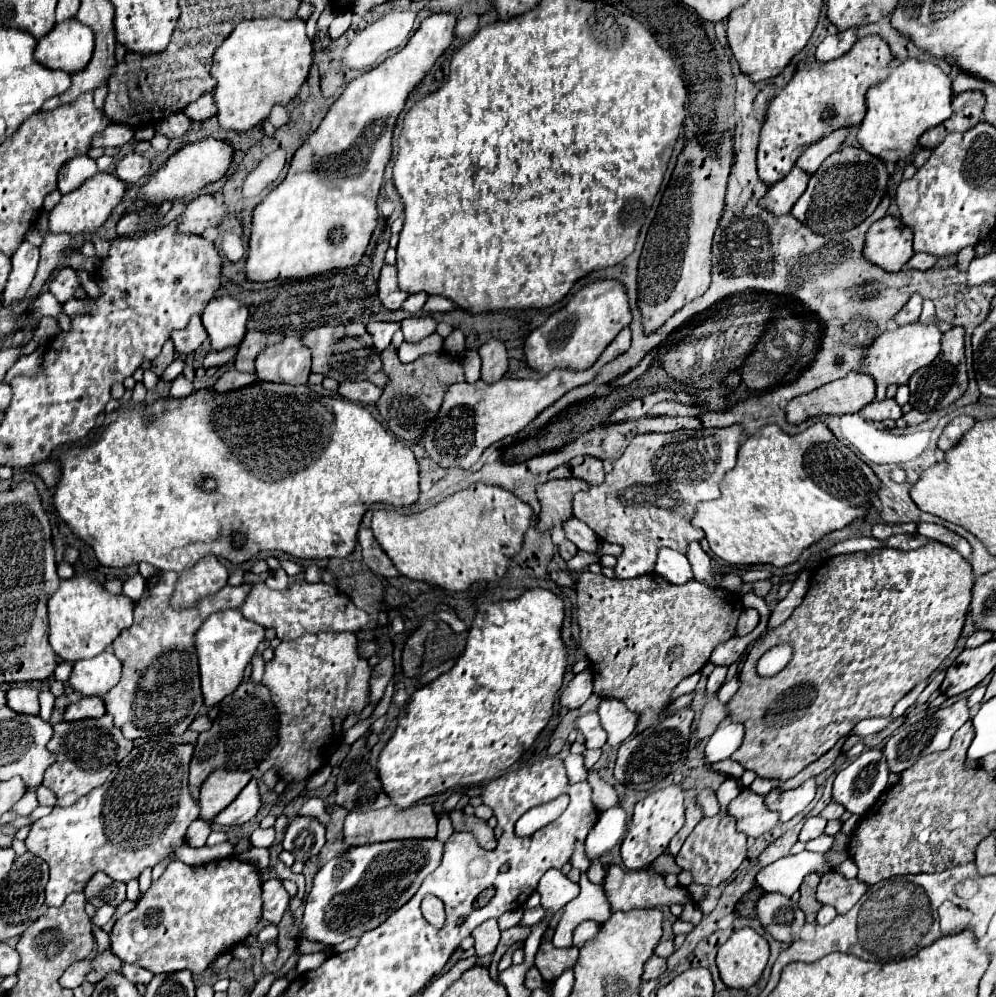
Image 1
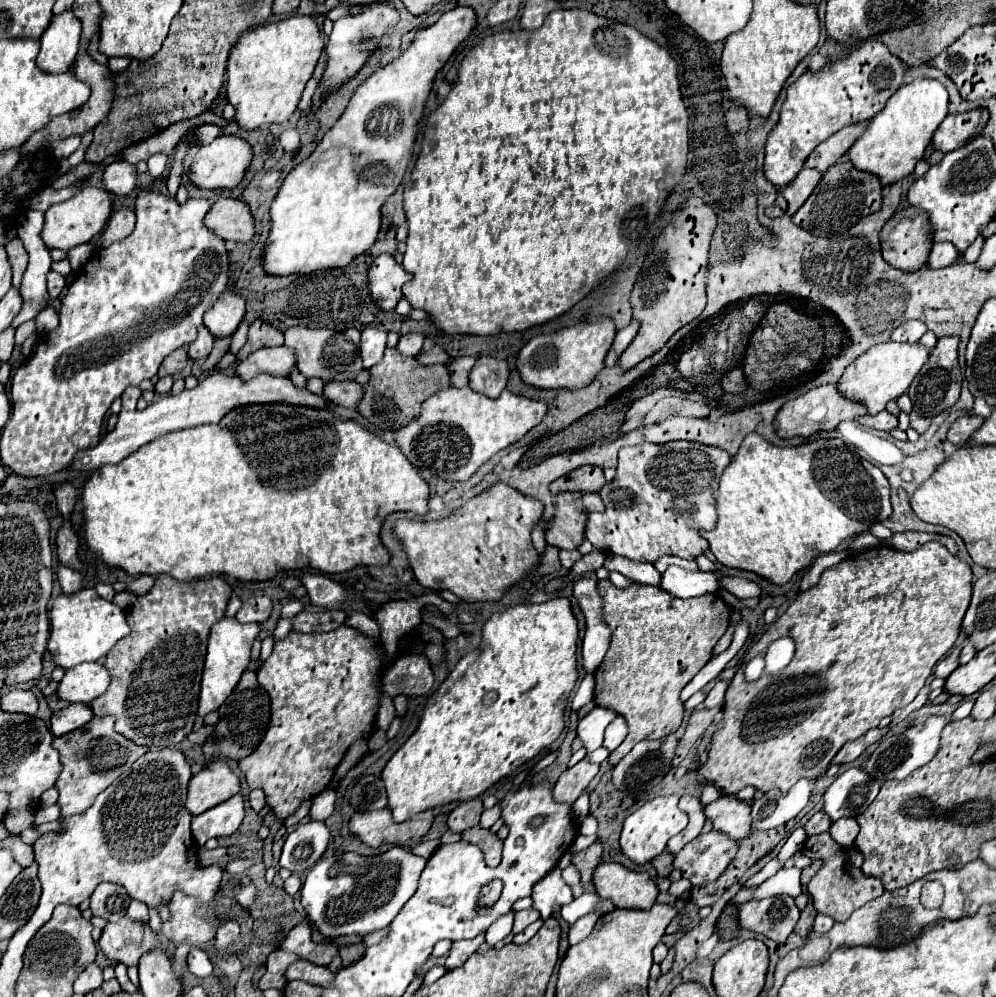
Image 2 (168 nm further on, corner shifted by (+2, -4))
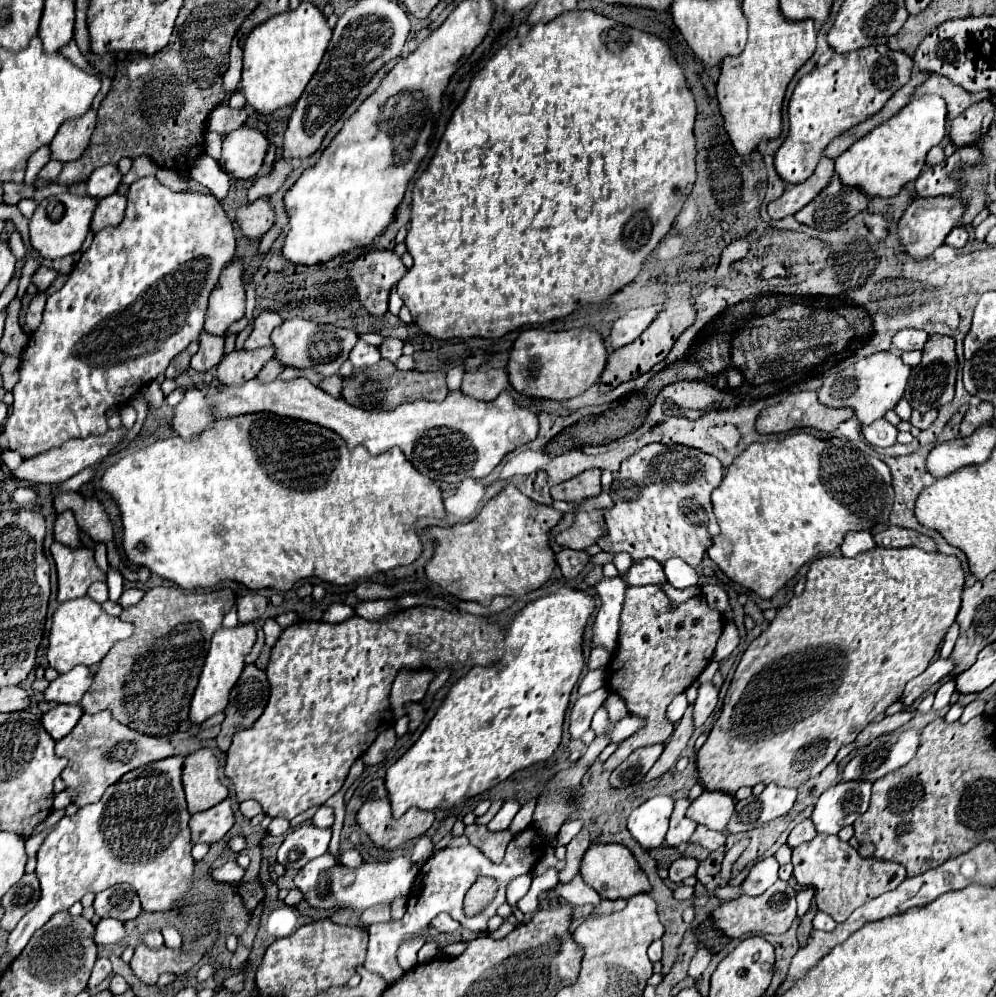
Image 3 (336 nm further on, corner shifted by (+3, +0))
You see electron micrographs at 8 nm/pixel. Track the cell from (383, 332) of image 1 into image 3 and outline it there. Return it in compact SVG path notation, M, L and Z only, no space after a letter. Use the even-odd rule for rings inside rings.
M358 341L350 353L350 363L356 367L356 369L364 369L364 367L372 367L376 365L382 357L378 353L378 349L374 345L368 345L364 341Z

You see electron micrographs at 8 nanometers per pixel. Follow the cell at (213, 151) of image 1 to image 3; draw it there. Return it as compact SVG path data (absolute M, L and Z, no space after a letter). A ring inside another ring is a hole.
M240 127L224 137L220 165L232 177L250 179L260 171L268 145L268 137L258 129Z

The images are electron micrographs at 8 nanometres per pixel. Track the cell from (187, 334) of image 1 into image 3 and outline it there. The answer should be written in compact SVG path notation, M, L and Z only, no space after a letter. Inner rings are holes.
M200 335L200 351L192 357L194 371L208 371L216 367L224 357L224 335Z

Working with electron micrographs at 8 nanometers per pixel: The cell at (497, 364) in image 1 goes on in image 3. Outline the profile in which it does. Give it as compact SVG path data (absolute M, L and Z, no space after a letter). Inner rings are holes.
M506 369L472 371L472 373L464 373L462 379L462 393L476 401L494 401L508 387L510 383Z

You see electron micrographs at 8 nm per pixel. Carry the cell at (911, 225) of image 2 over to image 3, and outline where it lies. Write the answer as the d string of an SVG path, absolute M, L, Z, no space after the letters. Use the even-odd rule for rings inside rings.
M934 197L934 199L914 199L908 209L904 211L898 233L900 243L904 251L916 259L924 259L934 253L944 243L944 237L956 227L956 221L960 221L960 213L964 213L964 205L956 201L956 197Z

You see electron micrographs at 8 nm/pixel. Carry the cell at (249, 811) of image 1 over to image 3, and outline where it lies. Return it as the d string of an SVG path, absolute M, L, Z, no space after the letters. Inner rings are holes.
M224 799L216 807L192 815L190 819L192 841L208 845L216 843L230 831L232 825L234 825L234 815L230 809L230 799Z

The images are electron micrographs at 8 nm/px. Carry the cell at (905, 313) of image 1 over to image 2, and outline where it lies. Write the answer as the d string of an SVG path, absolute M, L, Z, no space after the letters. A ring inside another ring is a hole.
M909 319L891 333L891 339L893 341L919 341L925 331L927 331L927 325L921 319Z

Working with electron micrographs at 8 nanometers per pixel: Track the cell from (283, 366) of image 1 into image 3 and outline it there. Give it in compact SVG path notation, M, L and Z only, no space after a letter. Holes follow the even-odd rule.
M262 347L254 351L232 351L216 367L216 377L222 385L242 385L256 377L266 361L274 357L274 347Z

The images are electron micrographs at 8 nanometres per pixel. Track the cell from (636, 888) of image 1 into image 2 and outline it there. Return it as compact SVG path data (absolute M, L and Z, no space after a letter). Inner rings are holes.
M599 863L593 873L595 891L611 899L617 909L651 909L659 889L647 873L629 871L621 865Z

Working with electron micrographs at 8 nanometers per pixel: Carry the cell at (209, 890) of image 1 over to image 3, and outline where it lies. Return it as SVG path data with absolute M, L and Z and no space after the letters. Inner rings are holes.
M100 919L96 925L96 945L116 945L124 939L124 923L116 919Z

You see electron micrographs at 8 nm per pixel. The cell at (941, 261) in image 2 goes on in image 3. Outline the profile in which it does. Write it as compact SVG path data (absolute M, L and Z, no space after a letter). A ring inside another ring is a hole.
M956 227L950 231L950 235L946 237L946 245L952 245L952 247L964 247L968 241L968 229L966 227Z

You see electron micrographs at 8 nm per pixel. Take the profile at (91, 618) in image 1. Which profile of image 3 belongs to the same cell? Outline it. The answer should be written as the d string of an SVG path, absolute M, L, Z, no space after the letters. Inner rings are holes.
M88 595L82 599L72 599L72 601L60 603L54 613L50 635L48 635L48 653L46 653L48 663L58 673L68 673L76 665L86 665L86 667L96 665L106 657L106 653L110 651L110 647L116 641L128 639L132 633L134 633L132 623L124 623L118 617L108 615Z

